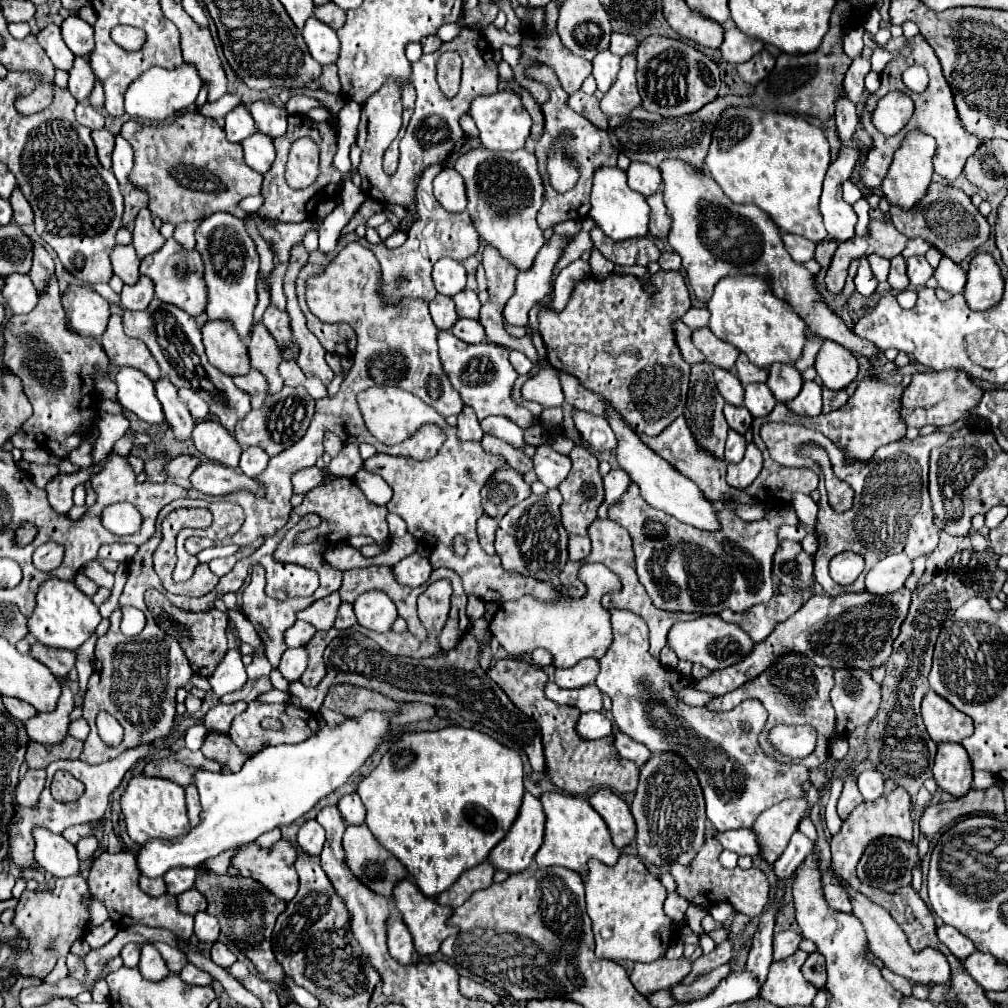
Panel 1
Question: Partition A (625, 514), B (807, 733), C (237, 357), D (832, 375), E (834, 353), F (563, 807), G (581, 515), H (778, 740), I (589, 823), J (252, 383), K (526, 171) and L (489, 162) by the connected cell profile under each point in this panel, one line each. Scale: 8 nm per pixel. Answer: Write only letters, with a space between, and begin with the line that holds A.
A
B H
C
D E
F I
G
J
K L

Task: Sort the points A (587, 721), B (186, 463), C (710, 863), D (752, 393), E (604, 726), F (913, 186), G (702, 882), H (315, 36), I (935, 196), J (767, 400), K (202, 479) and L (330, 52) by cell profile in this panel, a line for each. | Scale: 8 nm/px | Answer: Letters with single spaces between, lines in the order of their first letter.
A E
B
C G
D J
F
H L
I
K

